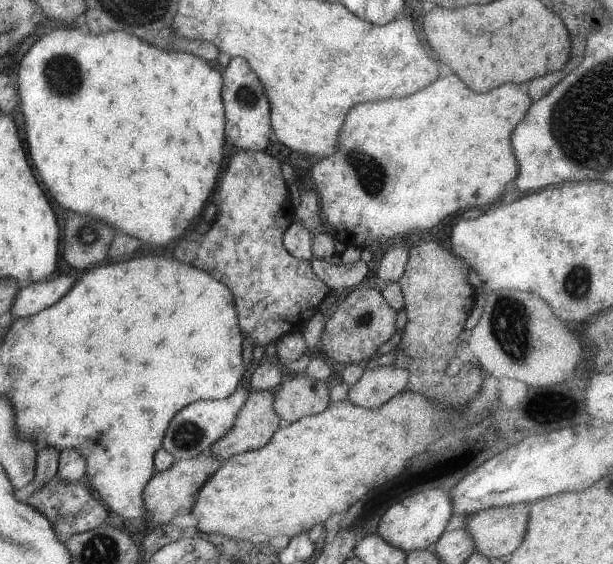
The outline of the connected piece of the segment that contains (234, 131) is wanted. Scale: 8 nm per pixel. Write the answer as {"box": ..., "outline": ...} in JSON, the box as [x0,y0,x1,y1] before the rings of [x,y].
{"box":[221,58,271,150],"outline":[[[232,58],[221,75],[223,80],[221,101],[224,102],[224,114],[226,114],[226,126],[224,126],[226,144],[236,146],[238,150],[264,150],[268,144],[268,134],[271,133],[271,108],[258,78],[254,78],[252,70],[246,66],[246,62],[242,62],[242,58]]]}

